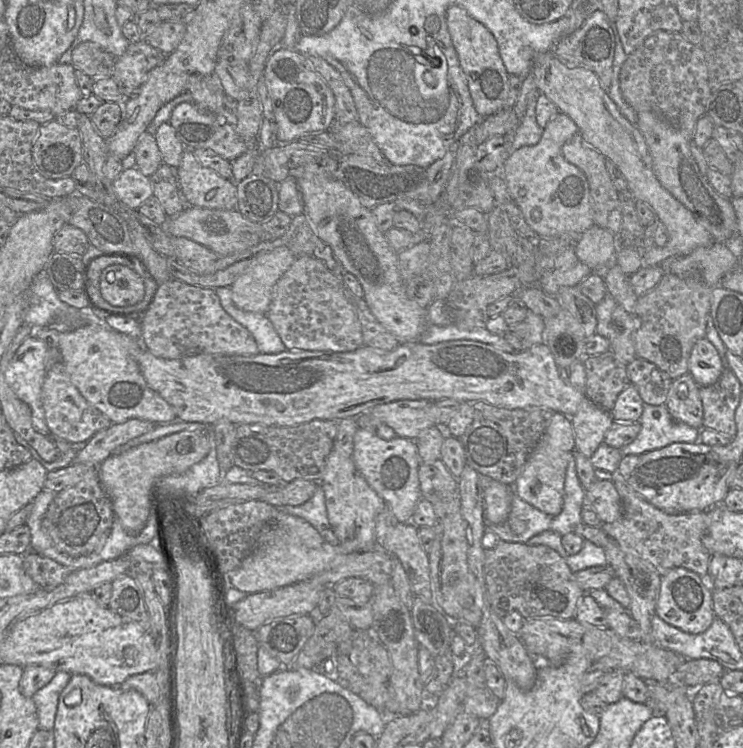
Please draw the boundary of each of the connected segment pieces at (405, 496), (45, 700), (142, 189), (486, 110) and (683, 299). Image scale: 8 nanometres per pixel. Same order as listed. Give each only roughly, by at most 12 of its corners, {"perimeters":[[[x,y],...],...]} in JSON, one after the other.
{"perimeters":[[[359,428],[351,459],[401,523],[421,499],[415,440]],[[58,671],[33,695],[39,730],[52,731],[59,695],[70,677]],[[136,166],[112,187],[118,200],[138,209],[153,196],[150,177]],[[459,6],[446,20],[474,108],[513,107],[524,78],[494,35]],[[666,273],[631,313],[637,357],[671,380],[712,321],[713,288]]]}

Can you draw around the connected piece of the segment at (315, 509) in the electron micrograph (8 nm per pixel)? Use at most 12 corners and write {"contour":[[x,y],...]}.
{"contour":[[318,483],[308,501],[279,509],[310,523],[327,542],[339,544]]}

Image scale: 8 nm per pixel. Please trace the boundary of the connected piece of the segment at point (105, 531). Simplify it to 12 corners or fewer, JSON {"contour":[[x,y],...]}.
{"contour":[[96,474],[57,493],[41,529],[78,557],[114,520]]}

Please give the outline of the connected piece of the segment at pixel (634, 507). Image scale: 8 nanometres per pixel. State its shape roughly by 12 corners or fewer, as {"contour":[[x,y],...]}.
{"contour":[[611,481],[622,516],[603,524],[624,552],[662,576],[706,577],[706,511],[668,514]]}

